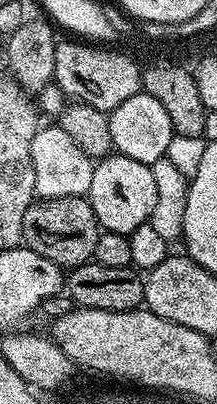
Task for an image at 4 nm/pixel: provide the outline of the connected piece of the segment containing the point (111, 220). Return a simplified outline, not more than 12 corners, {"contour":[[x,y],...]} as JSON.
{"contour":[[120,153],[87,196],[104,230],[130,235],[157,201],[151,166]]}

